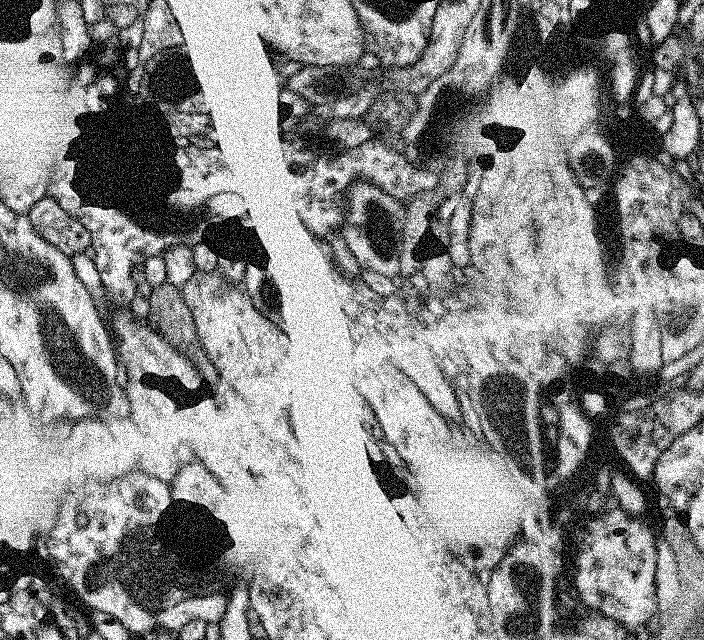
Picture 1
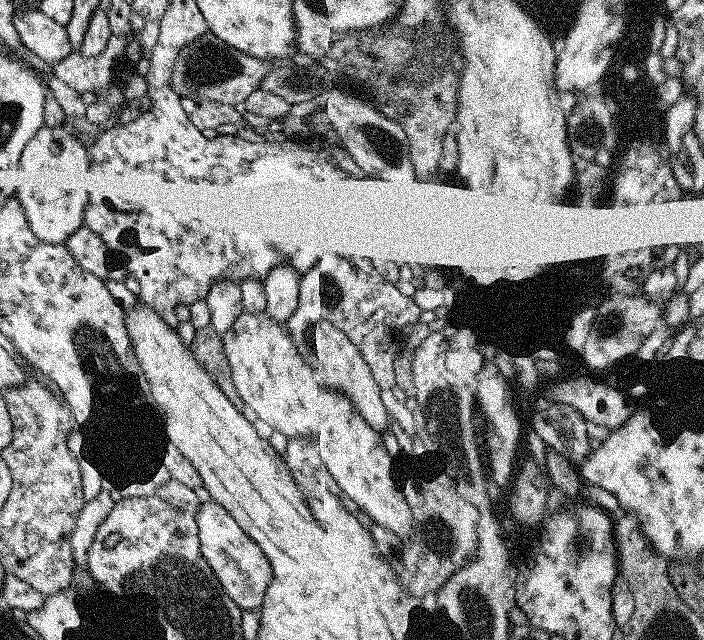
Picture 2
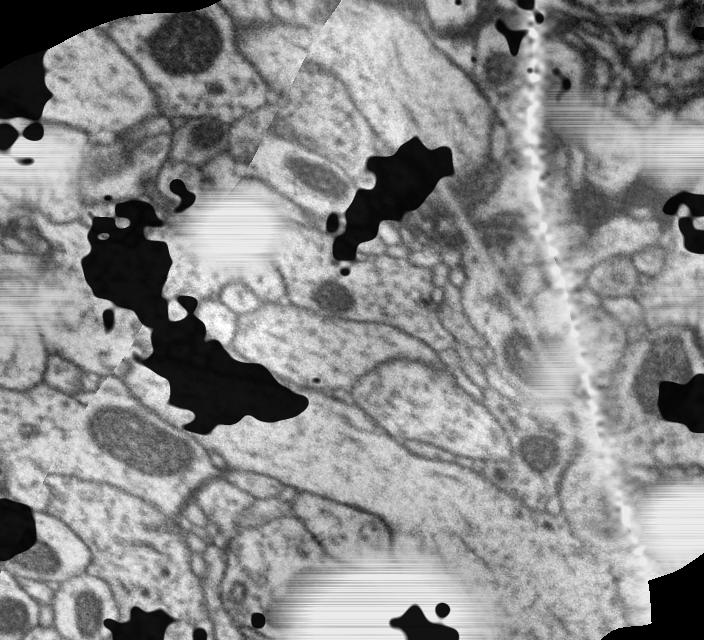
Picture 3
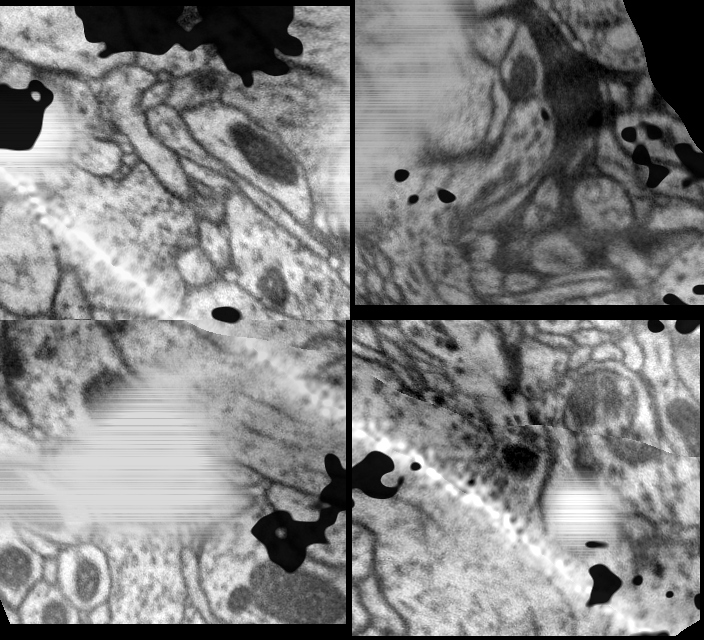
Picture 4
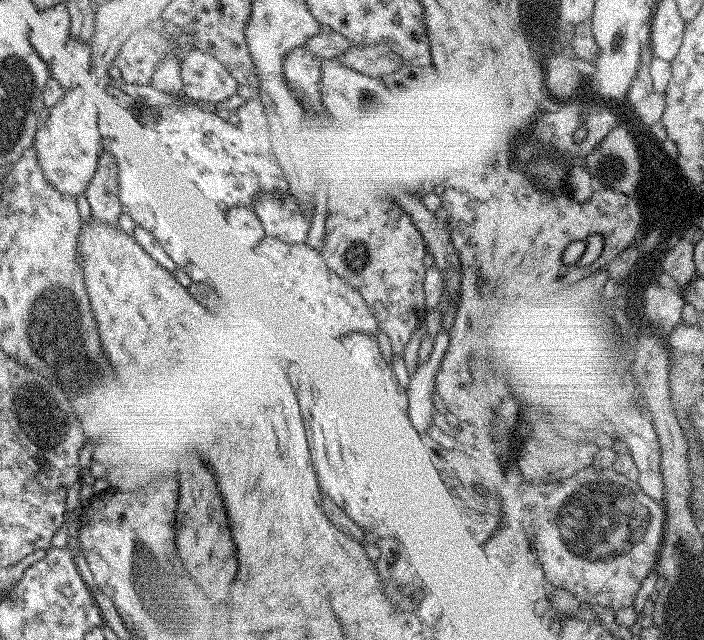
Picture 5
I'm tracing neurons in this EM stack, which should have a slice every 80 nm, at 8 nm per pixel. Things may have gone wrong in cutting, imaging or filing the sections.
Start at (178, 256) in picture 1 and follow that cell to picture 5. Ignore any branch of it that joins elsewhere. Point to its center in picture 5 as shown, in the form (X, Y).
(243, 228)

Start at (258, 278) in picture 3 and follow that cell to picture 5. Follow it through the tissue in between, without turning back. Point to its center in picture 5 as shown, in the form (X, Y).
(280, 22)

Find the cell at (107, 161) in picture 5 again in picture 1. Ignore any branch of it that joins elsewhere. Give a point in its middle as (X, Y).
(46, 217)

